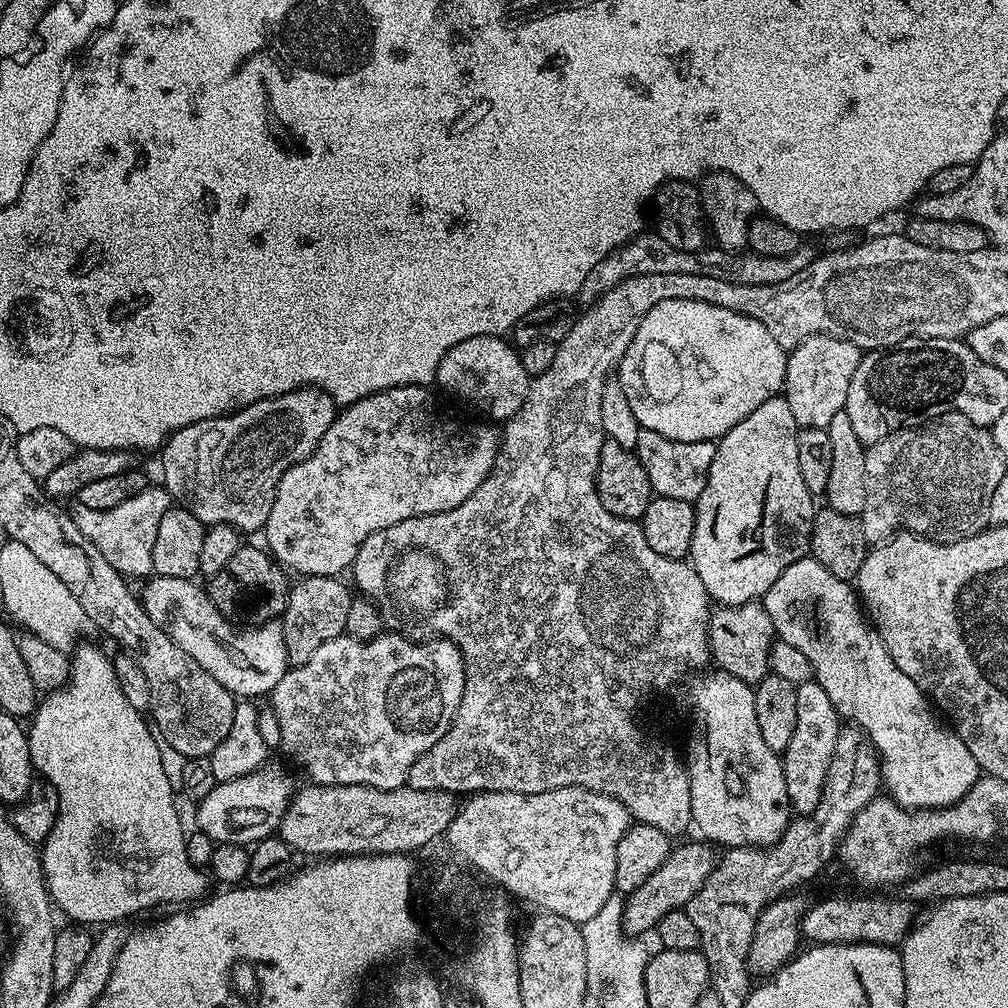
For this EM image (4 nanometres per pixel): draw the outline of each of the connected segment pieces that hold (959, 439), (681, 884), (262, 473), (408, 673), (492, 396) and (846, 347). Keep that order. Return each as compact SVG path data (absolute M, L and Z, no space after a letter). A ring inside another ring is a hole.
M955 410L892 432L866 451L866 506L859 515L864 537L869 545L879 546L901 530L938 544L953 544L976 536L989 527L990 498L994 498L994 490L1005 475L1006 462L994 446L991 431L971 424Z
M677 843L669 852L666 862L662 862L662 866L654 870L654 874L650 874L650 878L646 878L646 882L627 897L623 923L626 937L640 938L638 936L643 932L651 933L656 923L666 918L666 914L683 909L690 902L690 898L694 898L694 894L702 890L706 878L710 878L713 868L716 867L718 856L717 853L712 853L714 848L711 843L700 843L704 844Z
M305 386L297 388L294 392L282 394L281 396L258 400L254 404L247 405L243 410L233 411L223 418L200 420L197 424L179 428L176 432L172 433L162 445L162 453L164 452L163 487L168 489L168 493L172 495L173 501L179 502L185 508L189 508L206 526L228 524L230 527L244 534L246 534L246 532L259 533L261 529L263 529L264 523L270 518L270 506L274 506L276 488L280 485L280 480L286 474L286 470L290 470L295 464L301 464L306 458L310 458L310 454L314 454L318 442L322 442L322 434L326 434L326 430L330 430L330 426L336 421L337 415L337 404L335 404L325 392L321 392L319 388Z
M385 631L383 634L374 637L372 640L360 640L358 637L345 634L338 638L330 638L319 650L314 650L314 655L307 662L302 662L289 667L288 672L278 682L278 686L270 694L270 707L276 713L278 726L282 730L280 743L283 751L296 756L296 760L308 771L308 776L313 785L327 786L330 784L365 784L371 788L382 790L394 790L403 788L408 783L408 771L418 758L428 752L444 735L446 730L452 727L452 719L460 705L460 699L464 693L464 657L459 649L448 639L431 638L425 644L415 644L396 632ZM328 723L337 724L341 728L340 736L348 747L348 752L332 753L332 748L327 744Z
M476 335L451 347L438 364L435 383L462 400L487 406L489 419L507 421L525 404L532 377L526 372L519 351L506 341L499 336Z
M842 338L836 348L826 348L826 340L803 340L787 353L782 395L800 428L827 428L830 418L844 411L846 390L850 390L850 378L854 378L854 370L858 370L861 355L861 349Z

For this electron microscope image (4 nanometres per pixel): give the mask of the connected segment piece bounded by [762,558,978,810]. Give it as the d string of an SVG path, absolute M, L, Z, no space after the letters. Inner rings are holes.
M805 558L794 562L780 575L778 582L774 582L774 586L770 586L768 593L762 597L762 603L770 614L775 635L806 654L806 658L812 663L815 683L826 690L826 698L830 698L836 715L841 721L851 722L868 736L880 761L883 787L887 795L901 808L951 808L966 795L970 786L976 784L976 759L970 754L966 742L962 742L962 738L951 727L943 723L940 725L936 721L937 713L923 690L910 678L906 678L906 674L902 674L898 666L894 666L886 646L880 641L880 635L866 619L861 601L849 581L840 580L830 574L830 570L826 570L826 566L822 566L817 560Z

